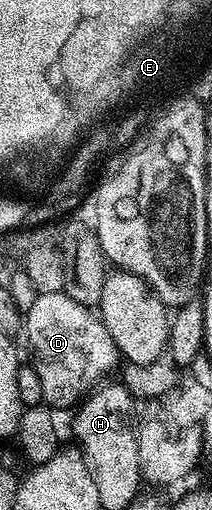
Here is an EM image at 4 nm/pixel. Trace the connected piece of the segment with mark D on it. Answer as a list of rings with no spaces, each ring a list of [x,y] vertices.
[[[39,293],[39,296],[29,306],[22,321],[22,331],[27,331],[27,348],[31,351],[29,363],[33,370],[37,370],[37,378],[41,378],[41,394],[43,403],[52,410],[59,408],[74,409],[115,368],[115,363],[120,363],[121,357],[109,330],[105,330],[102,320],[92,309],[73,302],[65,293],[53,294]]]

